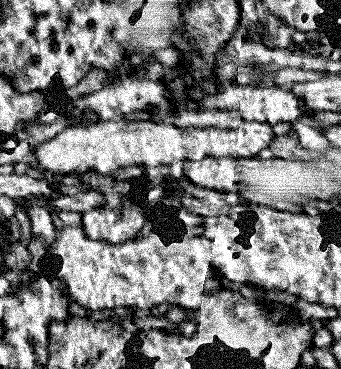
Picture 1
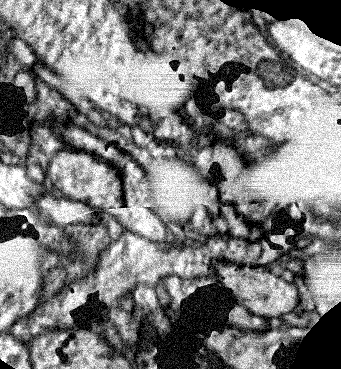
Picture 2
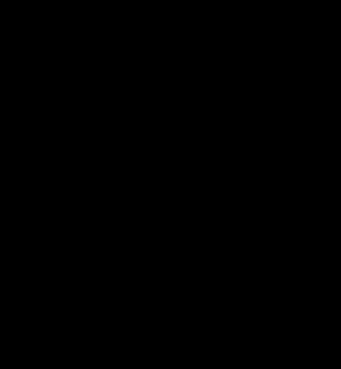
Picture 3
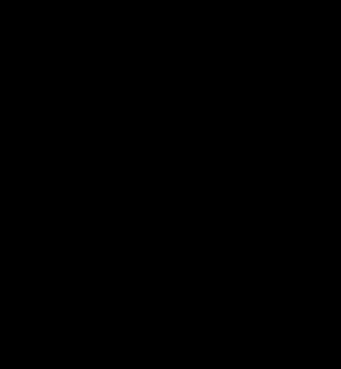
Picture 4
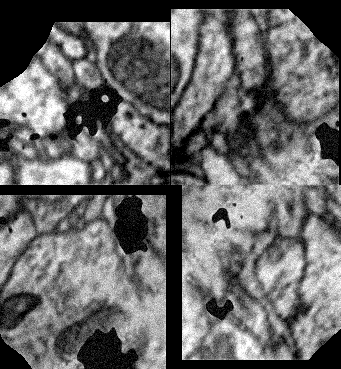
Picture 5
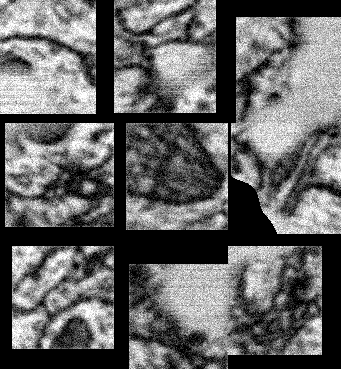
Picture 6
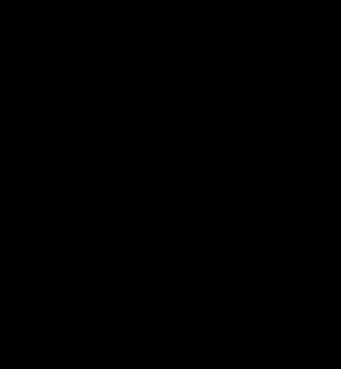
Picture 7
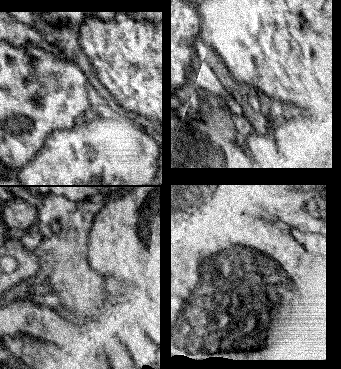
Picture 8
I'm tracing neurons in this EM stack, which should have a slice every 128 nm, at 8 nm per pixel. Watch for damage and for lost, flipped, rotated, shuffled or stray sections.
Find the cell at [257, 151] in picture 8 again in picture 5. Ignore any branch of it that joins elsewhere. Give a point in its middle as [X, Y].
[281, 271]

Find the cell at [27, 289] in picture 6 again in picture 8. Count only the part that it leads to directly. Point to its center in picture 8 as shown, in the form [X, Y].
[19, 215]

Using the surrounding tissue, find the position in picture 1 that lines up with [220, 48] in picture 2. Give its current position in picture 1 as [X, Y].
[178, 368]

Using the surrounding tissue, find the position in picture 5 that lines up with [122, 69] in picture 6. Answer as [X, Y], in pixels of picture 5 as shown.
[304, 247]

